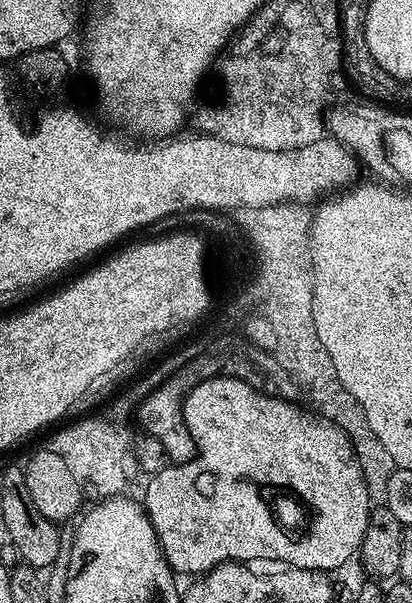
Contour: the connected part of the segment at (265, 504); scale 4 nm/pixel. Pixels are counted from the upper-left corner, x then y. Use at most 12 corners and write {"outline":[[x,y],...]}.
{"outline":[[233,375],[185,397],[196,457],[142,504],[177,574],[268,511],[369,513],[352,441]]}

